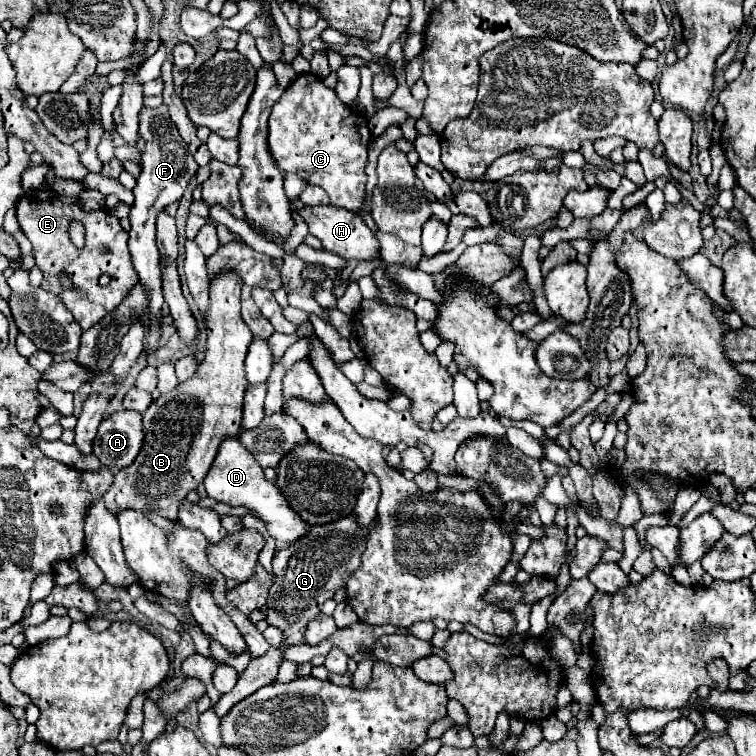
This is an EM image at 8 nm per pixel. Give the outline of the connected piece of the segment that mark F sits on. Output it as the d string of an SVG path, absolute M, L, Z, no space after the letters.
M161 105L157 109L147 109L143 107L141 115L139 115L139 133L145 139L145 153L141 157L141 175L137 179L137 187L133 189L135 193L135 203L131 207L131 231L129 231L129 249L131 249L131 257L133 257L133 265L135 271L141 279L141 283L145 283L145 287L149 289L149 297L151 297L151 305L149 305L149 313L151 313L151 333L147 335L147 347L149 351L155 351L159 347L159 317L161 317L161 305L163 305L163 293L161 293L161 279L159 279L159 251L155 245L155 221L157 215L169 205L175 203L183 197L183 191L189 183L189 179L195 175L197 171L197 163L193 159L193 155L189 153L187 145L183 143L181 135L177 133L175 123L169 119L167 107Z

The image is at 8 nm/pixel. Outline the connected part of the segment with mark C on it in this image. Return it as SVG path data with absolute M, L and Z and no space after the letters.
M307 73L299 75L281 95L281 99L273 105L271 117L269 117L269 149L275 157L275 163L281 171L297 173L301 179L305 179L311 185L319 185L327 191L329 199L337 207L345 207L353 213L357 213L365 201L365 185L367 185L367 147L371 141L371 131L367 127L367 119L363 113L351 111L335 93L335 89L329 89L323 85L323 79Z

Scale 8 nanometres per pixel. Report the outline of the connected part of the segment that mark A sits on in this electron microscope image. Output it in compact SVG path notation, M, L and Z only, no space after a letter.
M115 411L99 425L93 453L107 467L129 467L141 449L141 413Z

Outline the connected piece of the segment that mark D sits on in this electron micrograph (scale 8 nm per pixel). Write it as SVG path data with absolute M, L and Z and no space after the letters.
M227 437L221 443L219 453L205 477L205 489L207 489L209 497L215 497L223 503L247 505L267 525L269 535L273 539L277 539L281 545L295 541L297 537L305 535L309 529L309 525L287 505L287 501L279 493L279 489L263 477L263 469L257 465L253 455L239 443L237 437Z

